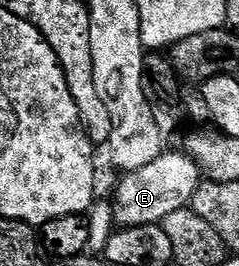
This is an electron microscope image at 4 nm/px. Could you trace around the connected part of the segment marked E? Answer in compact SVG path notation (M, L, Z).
M166 150L153 162L147 162L147 166L124 173L120 178L122 180L117 184L117 193L111 196L111 203L113 219L123 228L161 224L167 214L175 214L175 210L186 207L192 201L197 187L203 182L197 164L181 150Z

